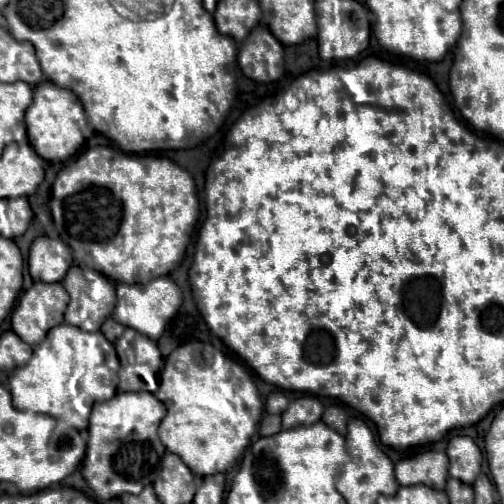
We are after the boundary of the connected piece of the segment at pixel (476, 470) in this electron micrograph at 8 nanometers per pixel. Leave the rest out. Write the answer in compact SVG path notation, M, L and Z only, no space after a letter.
M454 436L446 448L450 460L450 476L458 478L466 484L472 484L480 474L482 454L472 438L468 436Z

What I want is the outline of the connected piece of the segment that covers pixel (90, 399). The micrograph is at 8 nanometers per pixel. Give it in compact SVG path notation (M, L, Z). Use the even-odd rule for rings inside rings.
M60 324L46 334L44 342L34 346L32 358L12 372L8 388L12 394L12 404L18 410L54 416L58 426L56 432L65 438L68 428L58 420L84 430L88 426L92 404L96 400L108 400L116 394L120 382L118 370L120 364L114 344L108 342L102 332L82 332L76 326Z

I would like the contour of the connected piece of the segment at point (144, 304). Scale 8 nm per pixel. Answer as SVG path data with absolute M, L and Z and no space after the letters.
M166 276L154 278L148 284L134 284L134 286L118 284L116 296L118 296L118 302L116 302L116 308L112 314L114 320L128 326L128 328L138 330L140 334L144 334L152 340L158 340L162 336L162 332L165 331L166 326L175 317L180 304L182 304L180 288Z

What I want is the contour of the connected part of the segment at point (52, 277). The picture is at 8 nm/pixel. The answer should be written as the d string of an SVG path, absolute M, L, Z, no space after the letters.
M38 236L30 246L30 276L40 282L62 282L72 264L70 248L60 238Z

